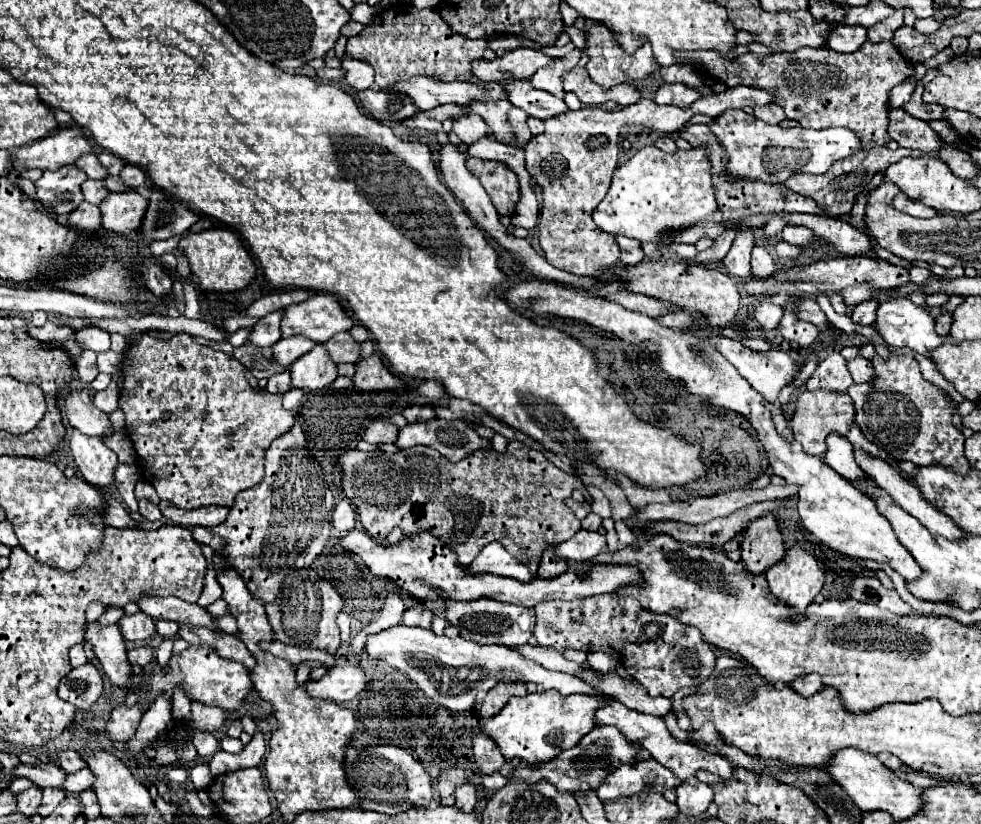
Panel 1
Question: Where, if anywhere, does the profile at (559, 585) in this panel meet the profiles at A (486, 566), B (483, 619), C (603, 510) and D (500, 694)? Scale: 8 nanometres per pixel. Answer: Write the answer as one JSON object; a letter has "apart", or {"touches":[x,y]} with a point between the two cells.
{"A":{"touches":[498,575]},"B":{"touches":[485,597]},"C":"apart","D":"apart"}

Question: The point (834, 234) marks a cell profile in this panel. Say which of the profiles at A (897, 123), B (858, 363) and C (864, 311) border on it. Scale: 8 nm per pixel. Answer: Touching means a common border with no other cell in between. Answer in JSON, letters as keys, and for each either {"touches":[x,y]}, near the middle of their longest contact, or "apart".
{"A":"apart","B":"apart","C":"apart"}

